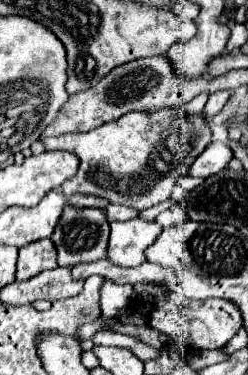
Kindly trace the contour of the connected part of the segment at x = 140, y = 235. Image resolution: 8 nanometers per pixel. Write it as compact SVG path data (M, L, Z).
M138 217L130 221L112 221L110 229L108 259L122 267L142 265L146 261L144 251L162 233L162 225Z

